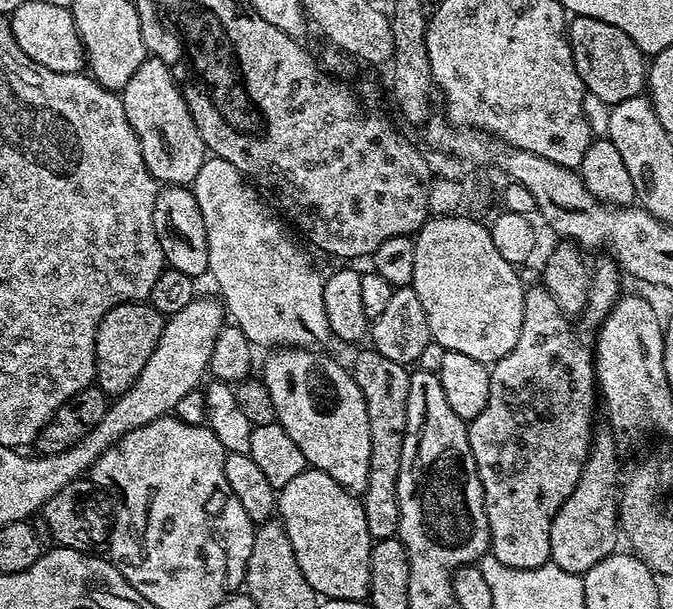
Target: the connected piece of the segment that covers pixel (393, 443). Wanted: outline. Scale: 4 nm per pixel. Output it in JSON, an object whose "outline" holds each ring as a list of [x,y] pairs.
{"outline":[[[375,350],[358,353],[356,361],[350,364],[350,371],[362,390],[362,398],[366,398],[366,414],[370,418],[370,478],[362,493],[366,526],[373,541],[391,540],[400,530],[398,474],[406,438],[410,372],[405,365],[383,357]]]}

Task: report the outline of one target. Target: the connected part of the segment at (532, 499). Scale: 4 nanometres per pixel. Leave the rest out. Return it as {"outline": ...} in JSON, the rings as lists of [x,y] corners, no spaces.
{"outline":[[[542,286],[529,287],[524,293],[524,305],[522,306],[522,330],[518,330],[518,342],[506,358],[497,360],[490,368],[490,399],[486,401],[486,410],[478,414],[468,424],[468,437],[470,438],[470,450],[474,454],[476,469],[482,482],[484,491],[484,509],[488,515],[488,529],[490,530],[490,553],[506,566],[518,568],[541,567],[550,560],[550,526],[554,522],[554,514],[570,498],[574,486],[578,486],[578,478],[584,469],[584,463],[588,458],[588,451],[592,445],[594,435],[594,423],[592,419],[596,416],[596,404],[598,408],[598,381],[596,378],[596,365],[594,363],[594,352],[576,337],[572,329],[573,321],[565,316],[564,311],[554,302],[551,294]]]}

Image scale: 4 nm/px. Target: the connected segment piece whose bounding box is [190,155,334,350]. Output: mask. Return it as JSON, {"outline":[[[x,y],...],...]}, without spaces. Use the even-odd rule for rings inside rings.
{"outline":[[[213,155],[205,159],[202,170],[198,170],[198,178],[194,178],[190,187],[198,202],[198,210],[202,210],[202,222],[206,222],[208,272],[220,287],[218,296],[227,315],[236,319],[233,320],[235,327],[240,328],[242,334],[246,334],[251,344],[259,347],[261,344],[267,350],[327,349],[327,344],[333,343],[334,337],[330,322],[326,318],[325,277],[322,272],[320,276],[319,270],[312,265],[311,258],[284,229],[285,221],[272,213],[273,205],[268,205],[263,200],[265,197],[238,169],[230,166],[230,162]]]}

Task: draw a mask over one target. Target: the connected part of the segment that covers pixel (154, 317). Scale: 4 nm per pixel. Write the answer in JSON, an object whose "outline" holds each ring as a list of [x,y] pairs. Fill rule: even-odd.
{"outline":[[[133,302],[114,306],[102,318],[96,328],[96,378],[95,387],[100,388],[109,398],[121,396],[142,374],[142,366],[150,362],[150,354],[154,354],[154,346],[158,346],[158,338],[164,329],[165,317],[148,302]]]}

